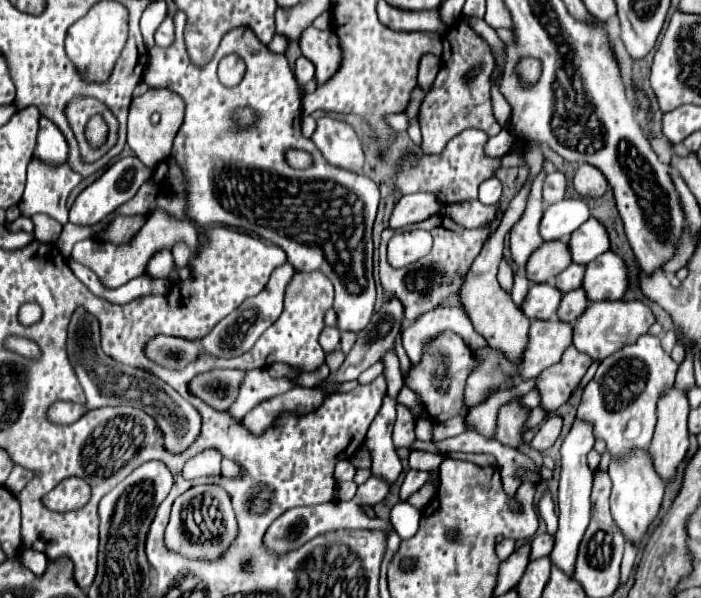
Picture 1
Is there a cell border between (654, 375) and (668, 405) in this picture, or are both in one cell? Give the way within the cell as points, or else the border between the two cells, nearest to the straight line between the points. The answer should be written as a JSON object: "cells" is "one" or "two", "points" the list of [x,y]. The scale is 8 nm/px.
{"cells":"two","points":[[648,449],[657,423],[657,402],[664,391],[668,391],[670,387],[675,385]]}

